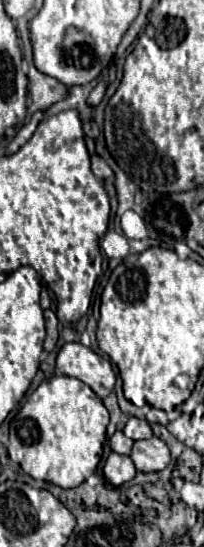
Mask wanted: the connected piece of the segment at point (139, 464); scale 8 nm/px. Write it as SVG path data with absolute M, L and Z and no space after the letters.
M151 437L145 441L135 441L129 457L137 471L157 473L163 471L169 463L169 447L159 437Z

